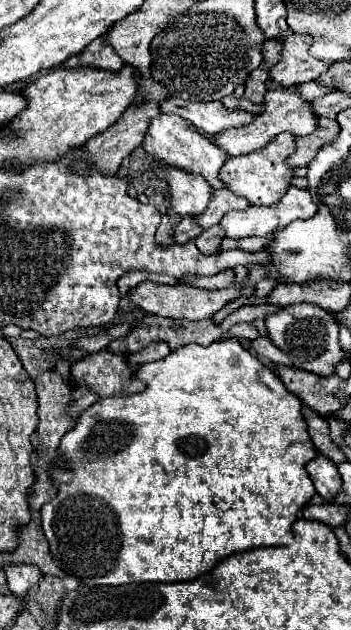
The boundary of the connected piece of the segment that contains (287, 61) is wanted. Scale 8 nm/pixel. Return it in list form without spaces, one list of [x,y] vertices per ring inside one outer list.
[[[290,34],[284,38],[284,52],[282,52],[282,60],[270,68],[270,78],[278,84],[282,84],[284,88],[290,88],[290,86],[298,86],[298,84],[304,84],[304,82],[312,82],[316,80],[320,74],[324,74],[328,70],[328,62],[320,62],[318,58],[310,56],[308,48],[310,48],[310,42],[312,38],[306,36],[306,34]]]

